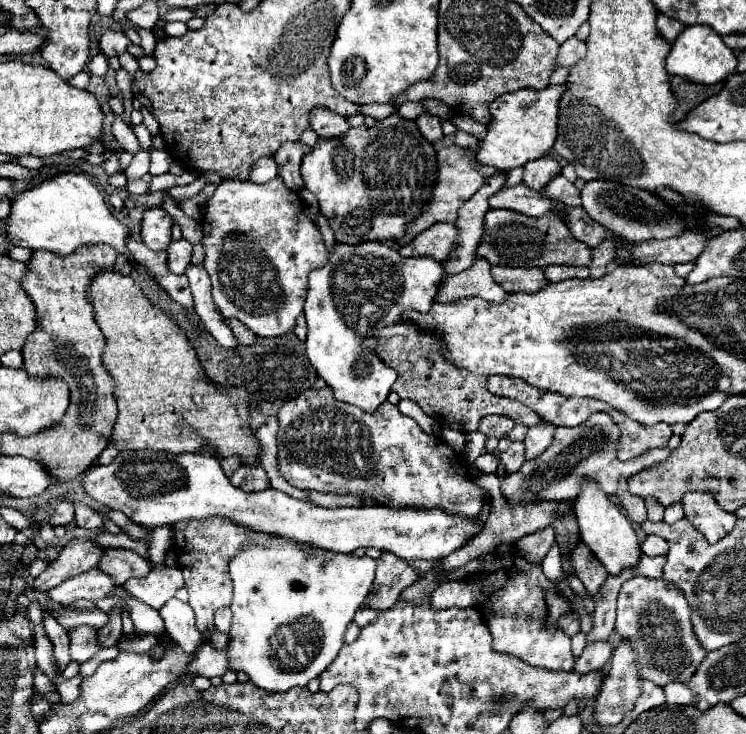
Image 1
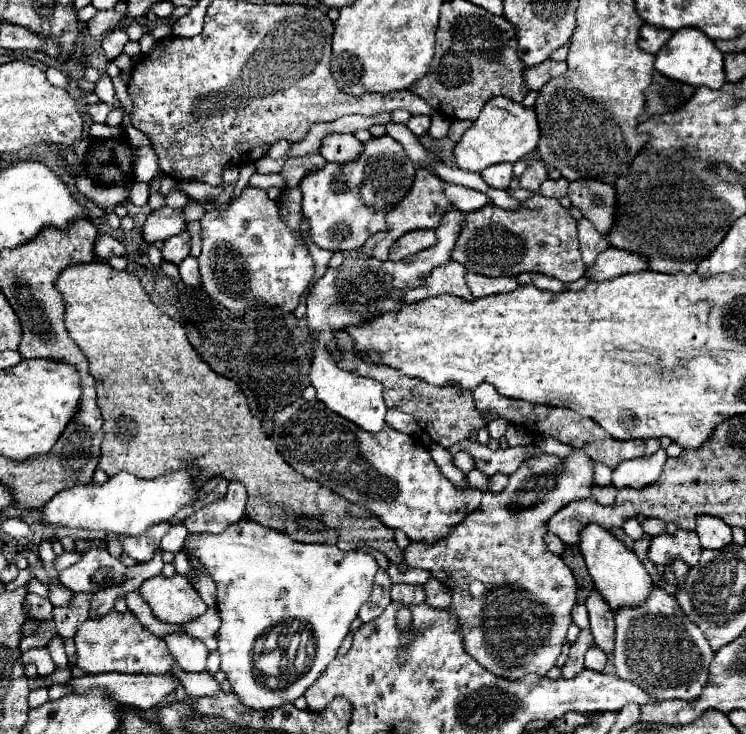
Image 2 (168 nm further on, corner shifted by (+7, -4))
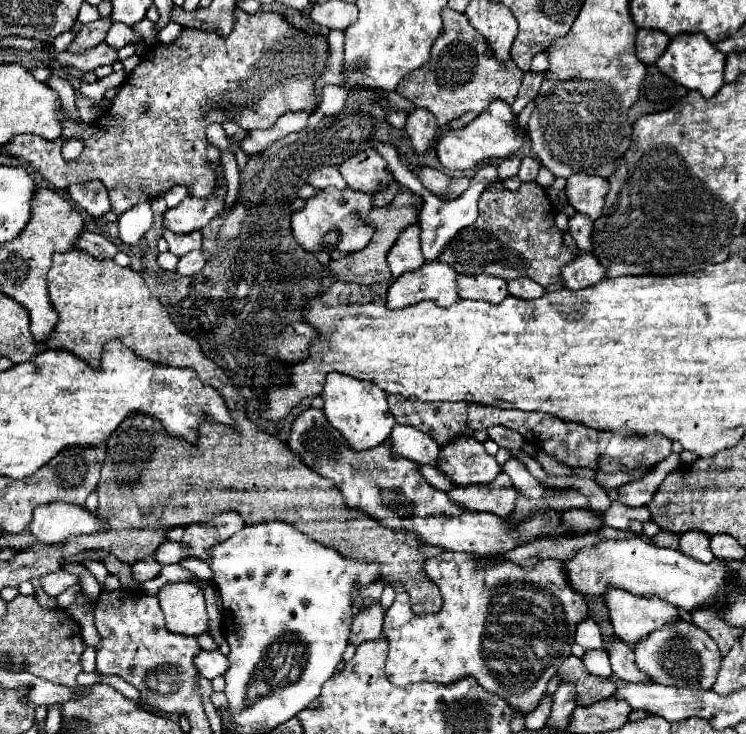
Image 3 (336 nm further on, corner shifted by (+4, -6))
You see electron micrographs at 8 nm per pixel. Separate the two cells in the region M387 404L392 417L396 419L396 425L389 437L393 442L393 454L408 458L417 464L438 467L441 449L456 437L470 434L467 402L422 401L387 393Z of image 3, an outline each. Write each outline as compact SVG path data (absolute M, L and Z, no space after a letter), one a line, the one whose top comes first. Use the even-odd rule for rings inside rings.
M387 393L387 404L397 424L413 426L421 430L424 434L428 434L441 449L448 446L456 437L470 434L467 422L467 402L422 401L418 398Z
M397 424L393 427L390 437L393 442L393 454L417 462L439 466L441 448L436 442L413 426Z

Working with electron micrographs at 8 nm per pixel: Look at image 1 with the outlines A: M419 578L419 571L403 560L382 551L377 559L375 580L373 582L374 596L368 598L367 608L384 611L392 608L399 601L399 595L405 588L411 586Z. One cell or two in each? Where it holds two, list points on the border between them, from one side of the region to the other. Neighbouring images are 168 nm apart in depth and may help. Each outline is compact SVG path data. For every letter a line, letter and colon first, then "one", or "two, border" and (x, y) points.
A: one

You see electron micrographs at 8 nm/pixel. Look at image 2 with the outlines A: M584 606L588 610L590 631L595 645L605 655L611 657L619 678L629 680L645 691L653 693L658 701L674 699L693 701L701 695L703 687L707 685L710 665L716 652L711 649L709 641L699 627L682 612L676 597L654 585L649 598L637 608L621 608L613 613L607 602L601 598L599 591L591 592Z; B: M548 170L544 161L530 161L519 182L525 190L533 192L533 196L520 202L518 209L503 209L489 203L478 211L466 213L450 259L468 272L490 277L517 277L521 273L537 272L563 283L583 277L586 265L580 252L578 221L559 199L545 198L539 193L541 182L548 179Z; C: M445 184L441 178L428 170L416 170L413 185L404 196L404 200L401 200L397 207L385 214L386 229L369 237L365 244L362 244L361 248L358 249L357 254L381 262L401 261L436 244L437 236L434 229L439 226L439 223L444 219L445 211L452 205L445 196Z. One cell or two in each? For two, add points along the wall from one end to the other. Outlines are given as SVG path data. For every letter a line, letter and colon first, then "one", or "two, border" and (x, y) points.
A: two, border (614, 613), (615, 642), (611, 656)
B: one
C: two, border (433, 229), (420, 228), (407, 231), (388, 250), (388, 259)

